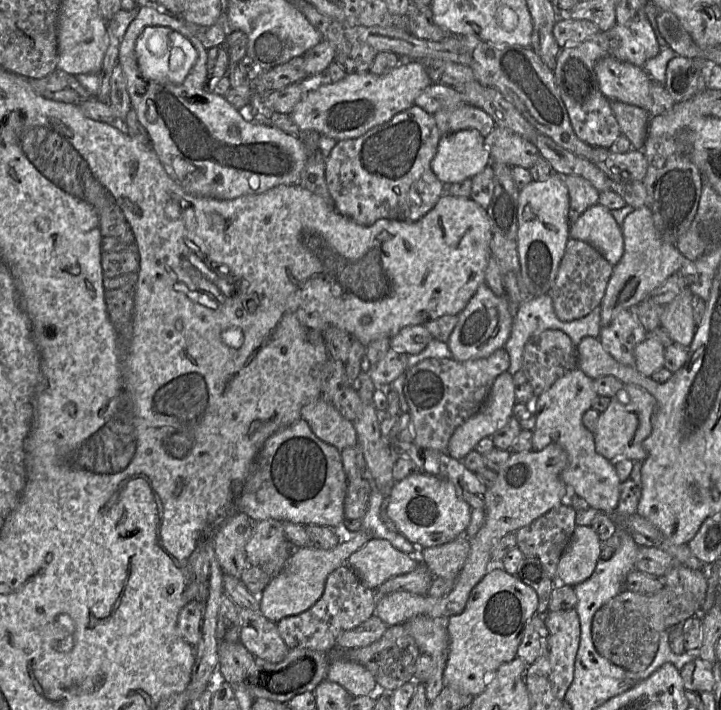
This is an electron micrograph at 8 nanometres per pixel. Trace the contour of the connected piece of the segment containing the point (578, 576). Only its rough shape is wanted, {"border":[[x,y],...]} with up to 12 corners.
{"border":[[577,525],[558,563],[559,582],[590,578],[601,544],[590,526]]}

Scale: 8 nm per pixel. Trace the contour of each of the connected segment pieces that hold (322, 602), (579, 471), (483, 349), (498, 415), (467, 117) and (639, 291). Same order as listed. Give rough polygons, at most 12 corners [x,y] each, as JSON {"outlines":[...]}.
{"outlines":[[[348,564],[321,598],[276,623],[289,649],[328,651],[374,615]],[[576,368],[537,397],[532,450],[559,444],[560,478],[612,514],[621,481],[582,416],[598,395]],[[484,282],[449,337],[457,361],[505,346],[514,307]],[[513,375],[495,379],[480,410],[454,431],[447,453],[462,461],[513,415]],[[465,104],[434,114],[442,136],[496,127],[484,110]],[[650,207],[620,226],[624,251],[600,307],[609,325],[690,261]]]}

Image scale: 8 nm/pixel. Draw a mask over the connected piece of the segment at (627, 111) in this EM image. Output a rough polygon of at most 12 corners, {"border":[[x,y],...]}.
{"border":[[610,101],[621,134],[642,150],[650,113]]}

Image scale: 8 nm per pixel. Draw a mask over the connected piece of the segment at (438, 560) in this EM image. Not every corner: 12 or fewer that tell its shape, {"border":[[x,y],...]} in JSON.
{"border":[[470,539],[423,550],[434,578],[458,578],[469,556]]}

